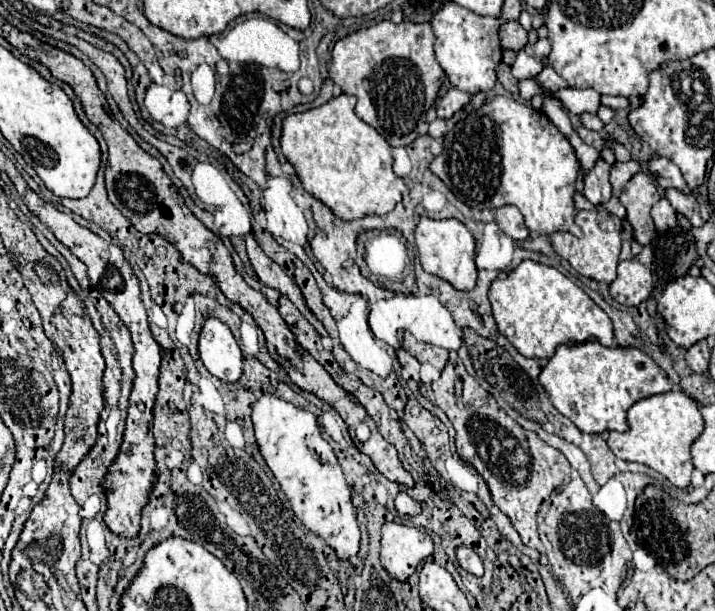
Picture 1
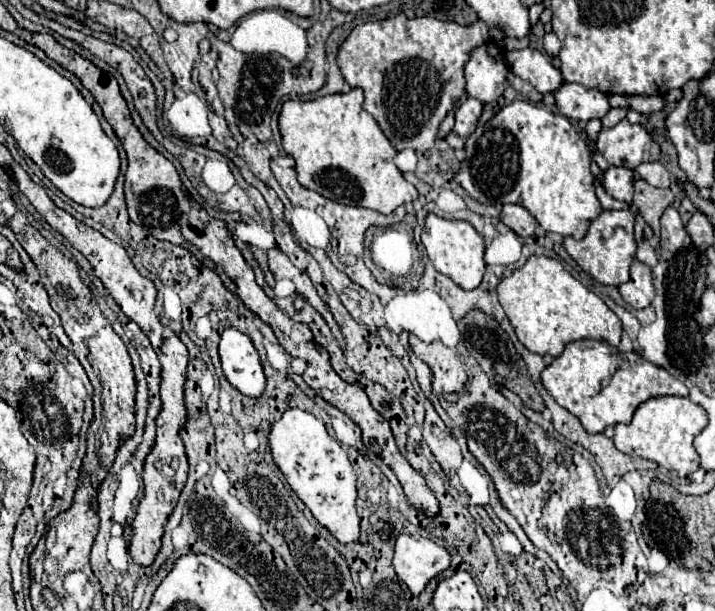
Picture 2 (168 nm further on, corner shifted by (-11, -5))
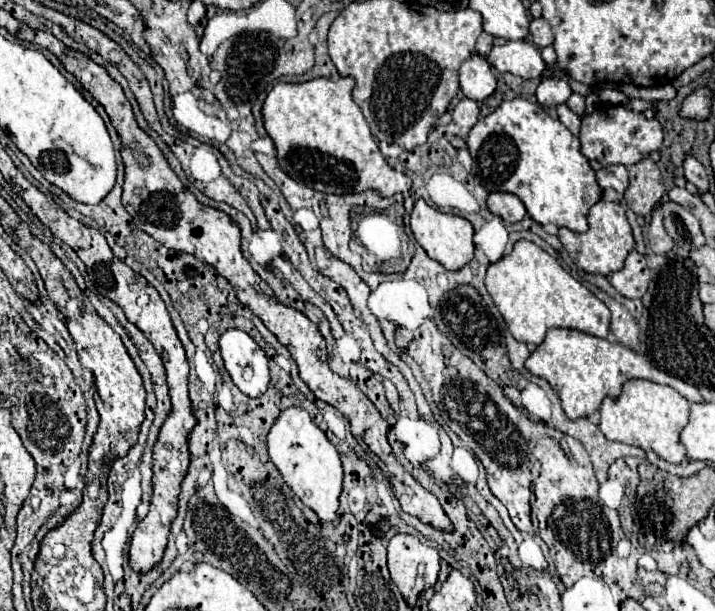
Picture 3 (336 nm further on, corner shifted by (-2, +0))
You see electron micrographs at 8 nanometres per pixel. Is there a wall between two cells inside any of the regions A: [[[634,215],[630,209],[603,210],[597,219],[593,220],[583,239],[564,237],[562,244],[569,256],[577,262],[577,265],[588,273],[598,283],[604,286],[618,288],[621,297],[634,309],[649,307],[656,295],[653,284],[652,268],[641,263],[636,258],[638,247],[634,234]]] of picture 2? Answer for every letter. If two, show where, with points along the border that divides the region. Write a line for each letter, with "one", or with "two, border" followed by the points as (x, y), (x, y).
A: two, border (635, 257), (630, 264), (629, 278), (618, 287)

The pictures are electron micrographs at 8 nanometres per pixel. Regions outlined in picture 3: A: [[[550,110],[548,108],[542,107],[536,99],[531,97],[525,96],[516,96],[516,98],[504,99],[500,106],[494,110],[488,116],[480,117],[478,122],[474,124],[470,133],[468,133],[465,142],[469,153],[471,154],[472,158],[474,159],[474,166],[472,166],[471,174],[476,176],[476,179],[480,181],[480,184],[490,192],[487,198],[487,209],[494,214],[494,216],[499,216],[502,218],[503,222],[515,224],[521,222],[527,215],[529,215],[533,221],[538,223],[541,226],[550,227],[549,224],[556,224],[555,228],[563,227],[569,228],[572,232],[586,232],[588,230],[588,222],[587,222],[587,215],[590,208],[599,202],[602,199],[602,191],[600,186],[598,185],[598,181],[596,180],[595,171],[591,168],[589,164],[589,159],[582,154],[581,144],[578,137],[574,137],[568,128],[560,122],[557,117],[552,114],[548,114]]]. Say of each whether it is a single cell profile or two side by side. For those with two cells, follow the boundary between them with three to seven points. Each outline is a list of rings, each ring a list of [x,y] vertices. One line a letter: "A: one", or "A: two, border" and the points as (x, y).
A: two, border (490, 193), (492, 191), (508, 191), (513, 193), (519, 199), (527, 214)

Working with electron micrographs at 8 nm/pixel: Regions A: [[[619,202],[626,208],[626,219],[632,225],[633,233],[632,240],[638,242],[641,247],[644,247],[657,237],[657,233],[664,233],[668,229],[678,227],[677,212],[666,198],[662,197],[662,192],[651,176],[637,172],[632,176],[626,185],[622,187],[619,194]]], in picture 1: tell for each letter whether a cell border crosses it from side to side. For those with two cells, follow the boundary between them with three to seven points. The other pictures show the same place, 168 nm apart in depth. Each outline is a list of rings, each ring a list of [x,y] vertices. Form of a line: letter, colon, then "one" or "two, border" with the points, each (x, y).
A: two, border (661, 196), (650, 211), (657, 232)

